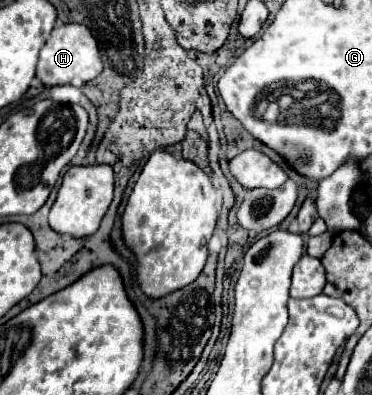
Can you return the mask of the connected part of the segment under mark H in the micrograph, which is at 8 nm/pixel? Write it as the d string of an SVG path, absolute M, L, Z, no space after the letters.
M67 23L59 25L51 31L47 45L39 53L39 63L37 63L37 79L45 87L55 87L55 85L79 85L95 79L103 71L101 63L101 53L97 47L95 37L85 25L77 23Z

